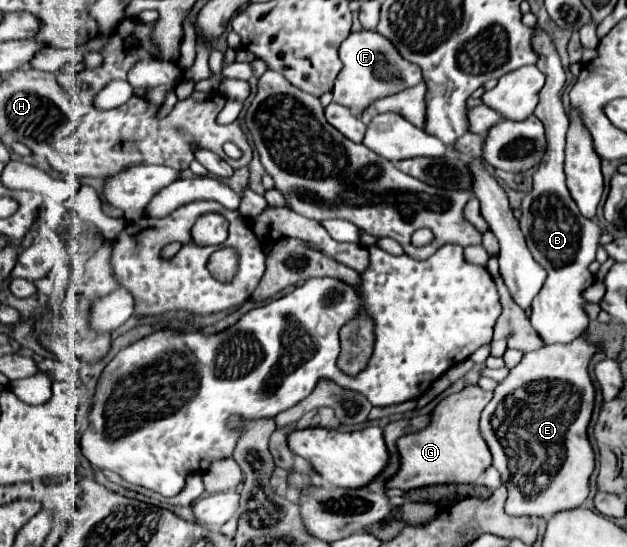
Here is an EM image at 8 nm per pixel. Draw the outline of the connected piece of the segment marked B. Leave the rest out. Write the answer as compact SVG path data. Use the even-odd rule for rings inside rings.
M534 25L532 49L538 53L536 67L546 75L546 85L540 93L540 103L534 115L542 121L546 129L548 149L534 173L534 187L522 201L520 229L526 237L532 257L548 271L548 279L544 287L532 301L530 321L534 329L538 329L538 335L542 335L546 345L552 345L552 343L570 343L574 337L584 333L590 323L588 313L584 309L588 301L584 299L582 293L594 283L594 275L590 273L588 267L596 259L596 249L598 249L598 239L602 235L602 227L596 221L582 217L582 213L578 211L566 187L562 163L564 163L568 115L560 99L560 89L564 87L566 73L564 73L564 67L562 67L562 61L554 47L552 37L538 25Z

